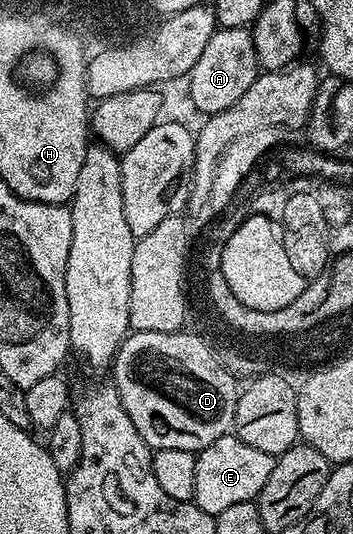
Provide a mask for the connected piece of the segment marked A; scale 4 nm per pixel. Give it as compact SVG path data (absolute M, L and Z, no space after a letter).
M216 28L209 43L205 43L205 51L201 51L201 59L197 59L197 63L191 68L186 84L188 83L187 89L191 92L191 101L195 104L196 111L210 115L233 107L233 103L237 103L237 99L241 99L241 95L249 91L260 72L251 29Z

